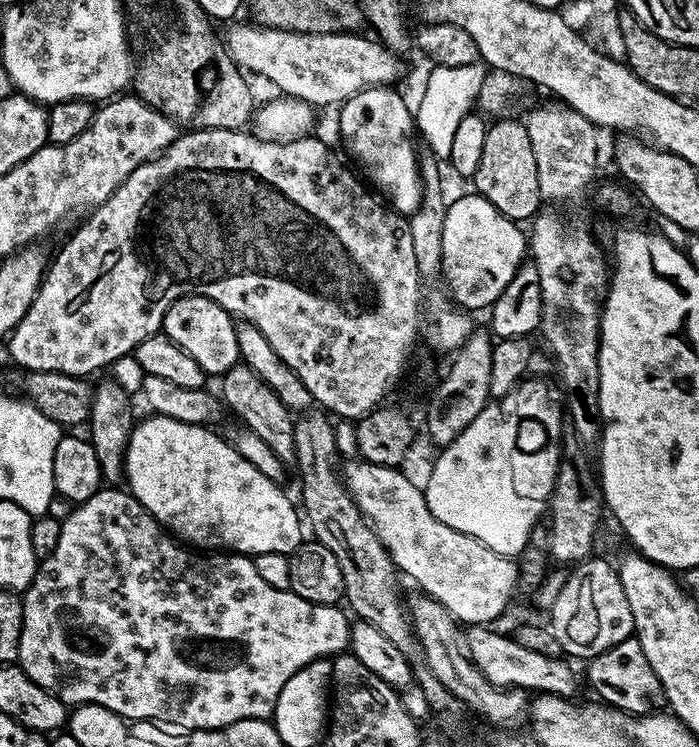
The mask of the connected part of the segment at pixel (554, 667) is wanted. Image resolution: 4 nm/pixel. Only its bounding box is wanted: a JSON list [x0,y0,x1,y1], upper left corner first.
[466,626,576,697]

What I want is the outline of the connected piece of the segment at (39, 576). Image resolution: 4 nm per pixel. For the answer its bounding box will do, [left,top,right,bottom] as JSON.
[19,486,350,730]

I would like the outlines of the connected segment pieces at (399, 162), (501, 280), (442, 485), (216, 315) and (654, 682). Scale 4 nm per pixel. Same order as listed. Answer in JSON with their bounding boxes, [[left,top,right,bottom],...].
[[338,86,421,214],[441,194,526,310],[423,378,562,558],[162,296,241,378],[586,638,665,716]]

